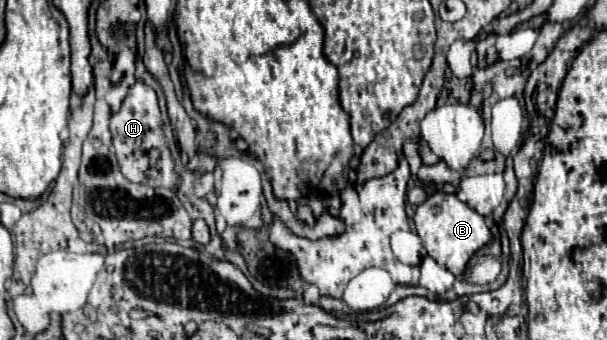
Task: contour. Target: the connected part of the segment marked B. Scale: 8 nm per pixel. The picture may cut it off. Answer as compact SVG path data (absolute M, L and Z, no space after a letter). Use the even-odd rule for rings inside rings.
M435 193L433 197L429 197L425 203L421 203L415 209L413 221L415 221L417 233L423 241L423 247L427 249L429 257L433 257L441 267L449 269L453 275L461 275L465 271L467 261L471 259L471 255L493 239L489 227L485 225L485 219L475 209L471 209L467 203L459 201L457 195ZM431 203L441 205L439 215L431 213Z

